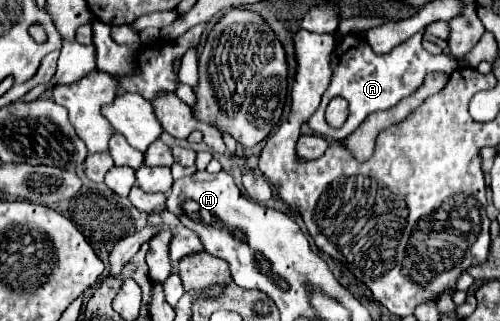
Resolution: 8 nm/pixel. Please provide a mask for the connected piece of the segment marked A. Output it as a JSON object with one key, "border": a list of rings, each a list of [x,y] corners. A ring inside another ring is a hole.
{"border":[[[422,32],[413,35],[403,44],[396,46],[393,52],[389,52],[387,56],[379,56],[371,50],[371,46],[365,42],[363,36],[343,36],[339,40],[339,44],[335,46],[331,60],[333,60],[333,76],[329,88],[322,96],[319,110],[315,112],[315,116],[309,120],[309,128],[319,134],[319,136],[327,136],[331,140],[345,140],[371,112],[377,110],[389,110],[393,108],[401,98],[409,96],[411,92],[415,92],[415,88],[419,88],[425,80],[425,76],[429,72],[445,72],[451,74],[457,68],[457,60],[449,58],[445,54],[429,54],[425,52],[422,46]],[[341,96],[349,102],[349,116],[347,122],[341,128],[331,128],[325,122],[325,111],[327,104],[335,98]]]}

